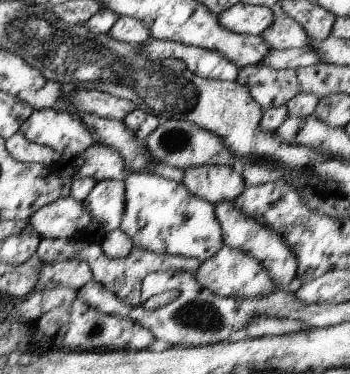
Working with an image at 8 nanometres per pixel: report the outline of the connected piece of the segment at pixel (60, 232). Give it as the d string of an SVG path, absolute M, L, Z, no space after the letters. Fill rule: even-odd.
M68 196L43 205L27 221L30 230L41 239L68 239L77 232L84 232L90 225L90 215L81 201Z

